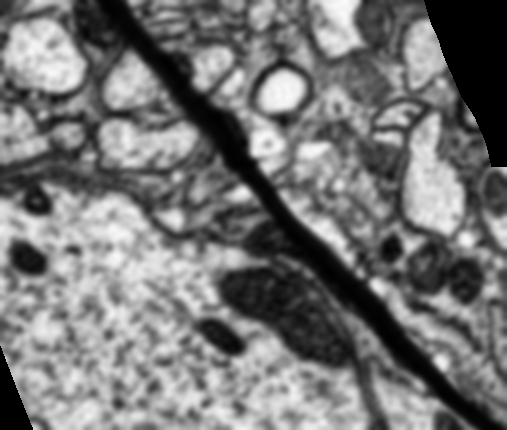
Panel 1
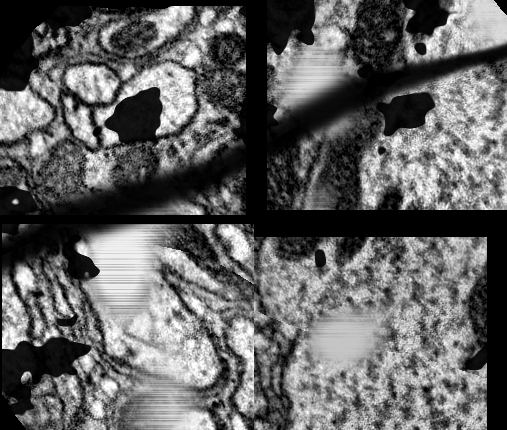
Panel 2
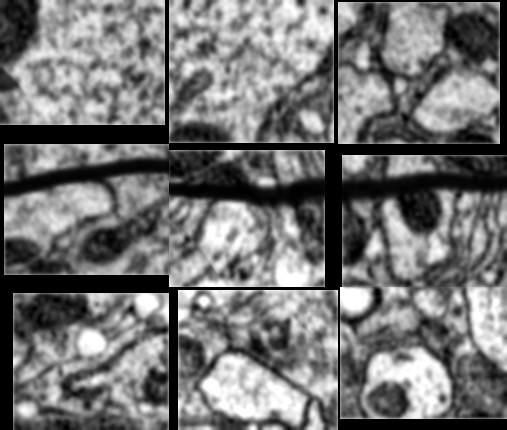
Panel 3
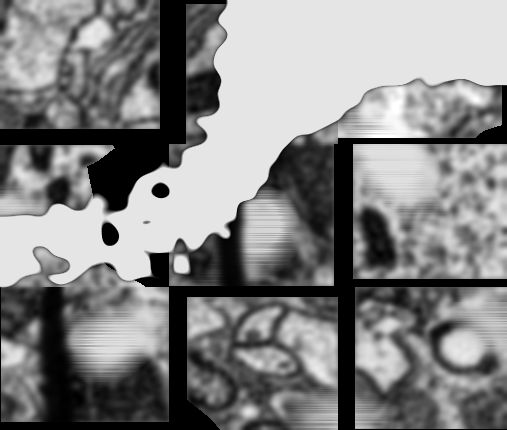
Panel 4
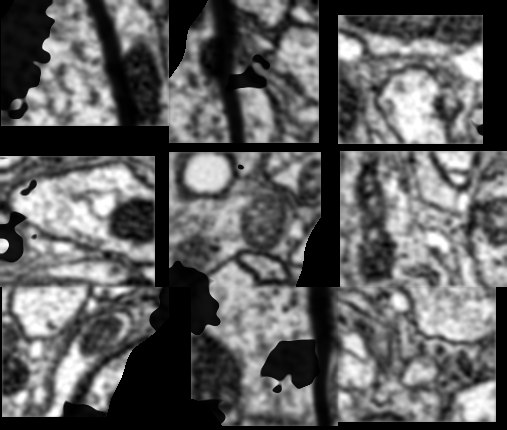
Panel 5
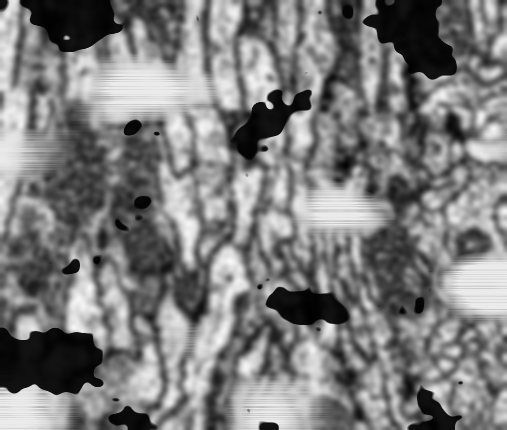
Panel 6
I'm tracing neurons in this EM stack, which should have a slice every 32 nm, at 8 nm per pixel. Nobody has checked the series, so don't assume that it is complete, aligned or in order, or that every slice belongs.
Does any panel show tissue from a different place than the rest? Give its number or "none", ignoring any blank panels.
6

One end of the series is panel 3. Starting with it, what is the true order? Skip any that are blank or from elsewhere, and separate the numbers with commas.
3, 5, 2, 1, 4

